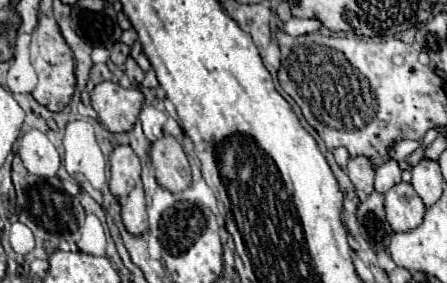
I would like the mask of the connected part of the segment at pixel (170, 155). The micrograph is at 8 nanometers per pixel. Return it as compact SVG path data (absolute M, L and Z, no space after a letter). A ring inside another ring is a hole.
M164 135L162 139L154 141L150 149L150 157L152 157L154 175L160 187L164 187L174 195L190 187L192 183L190 165L182 145L174 137Z

